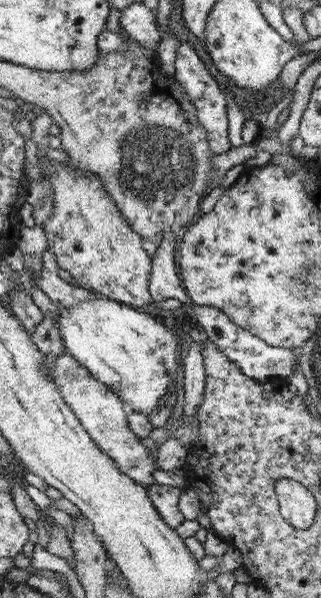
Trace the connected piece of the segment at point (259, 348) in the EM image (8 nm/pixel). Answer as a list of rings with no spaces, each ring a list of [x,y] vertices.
[[[184,301],[192,308],[193,315],[198,318],[199,323],[206,330],[208,343],[217,344],[221,352],[240,365],[245,373],[254,379],[267,379],[274,377],[287,378],[293,370],[299,366],[300,358],[291,352],[291,349],[273,347],[267,345],[257,336],[253,336],[249,331],[237,326],[222,310],[214,306],[203,306],[195,304],[191,306],[190,301]]]

